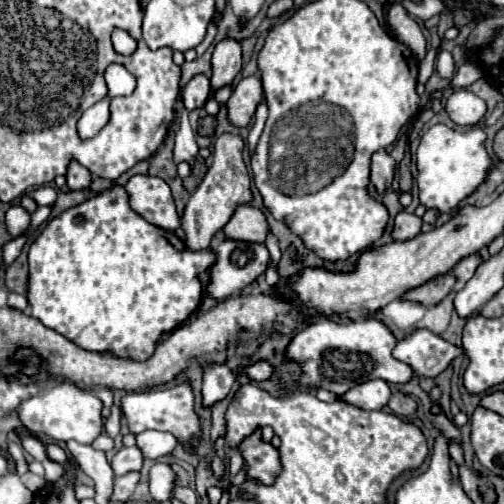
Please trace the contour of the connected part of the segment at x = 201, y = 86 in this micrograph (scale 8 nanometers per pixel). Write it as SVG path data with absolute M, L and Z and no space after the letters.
M203 75L193 77L193 79L185 85L185 89L183 89L183 93L181 93L185 109L187 109L187 111L195 111L195 109L203 107L205 101L209 99L209 91L211 91L211 85L209 85L209 79L207 79L207 77L203 77Z

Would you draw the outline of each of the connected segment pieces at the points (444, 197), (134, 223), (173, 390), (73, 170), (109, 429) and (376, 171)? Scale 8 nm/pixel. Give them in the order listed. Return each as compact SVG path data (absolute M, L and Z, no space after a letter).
M433 125L419 143L417 149L417 185L419 201L427 209L437 209L439 213L449 213L465 197L475 193L475 189L485 183L491 171L491 157L485 149L485 131L481 127L467 127L463 131L453 131L445 125Z
M113 185L99 195L63 211L49 221L29 249L29 289L27 301L31 315L49 329L55 329L81 349L93 353L115 353L115 357L131 357L131 361L147 361L155 351L163 333L171 333L187 321L199 307L203 289L199 273L213 265L211 249L191 251L173 233L159 229L131 213L127 205L127 189Z
M187 383L161 389L161 391L143 391L143 393L129 393L121 401L123 415L129 421L131 433L141 433L147 429L157 429L157 431L171 431L179 441L185 445L199 437L199 417L193 411L193 391Z
M71 161L71 165L67 167L67 187L71 191L79 191L79 189L87 189L91 185L91 171L83 165L79 165L79 161Z
M113 405L111 414L104 423L104 430L112 437L115 438L120 433L121 423L121 410L118 406Z
M377 151L371 159L371 183L377 193L385 193L395 175L395 161L387 151Z

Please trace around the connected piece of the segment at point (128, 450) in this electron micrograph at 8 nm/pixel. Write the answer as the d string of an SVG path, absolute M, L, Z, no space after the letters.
M137 445L133 447L123 447L111 461L111 467L115 471L115 475L125 475L129 471L139 471L143 465L143 453Z

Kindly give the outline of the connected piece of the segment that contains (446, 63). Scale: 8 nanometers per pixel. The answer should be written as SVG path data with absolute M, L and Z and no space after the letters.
M441 51L437 55L437 63L435 63L435 71L439 73L439 77L453 77L455 65L453 65L453 57L449 51Z

